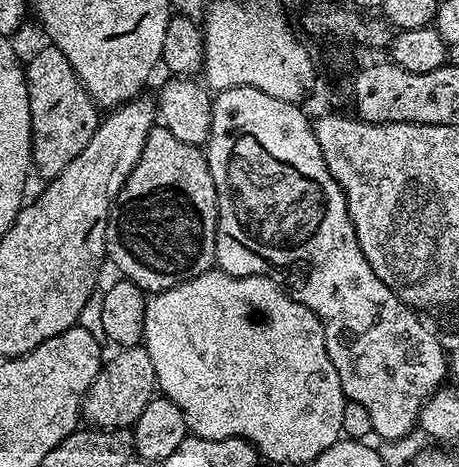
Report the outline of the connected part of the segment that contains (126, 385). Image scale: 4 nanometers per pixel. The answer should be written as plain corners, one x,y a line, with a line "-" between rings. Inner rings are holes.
143,345
125,347
115,353
117,355
109,363
107,360
101,366
90,389
84,395
83,422
96,429
131,428
138,421
142,409
146,409
146,405
158,391
154,365
150,361
150,353

